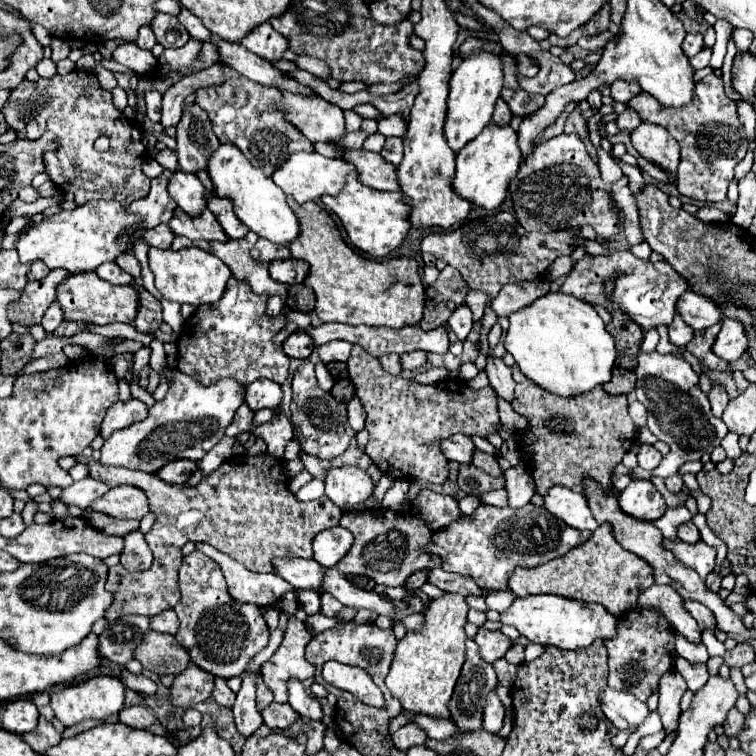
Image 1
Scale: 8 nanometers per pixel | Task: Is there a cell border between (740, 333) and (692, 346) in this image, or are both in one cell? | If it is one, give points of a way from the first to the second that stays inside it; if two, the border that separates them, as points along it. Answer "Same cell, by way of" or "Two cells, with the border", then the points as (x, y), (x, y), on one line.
Two cells, with the border (721, 323), (721, 330), (718, 332), (718, 336), (715, 337), (713, 351), (716, 356), (731, 362)

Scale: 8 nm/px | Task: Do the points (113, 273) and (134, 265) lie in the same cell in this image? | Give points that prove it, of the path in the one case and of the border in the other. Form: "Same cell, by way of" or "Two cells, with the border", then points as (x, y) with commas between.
Two cells, with the border (116, 261), (116, 264), (122, 270), (125, 270), (134, 278)

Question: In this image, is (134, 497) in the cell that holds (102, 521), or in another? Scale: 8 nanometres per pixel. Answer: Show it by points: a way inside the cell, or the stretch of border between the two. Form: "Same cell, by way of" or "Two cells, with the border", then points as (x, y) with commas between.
Two cells, with the border (90, 510), (96, 512), (104, 512), (104, 514), (108, 514), (108, 516), (113, 516), (114, 518), (134, 519), (139, 521)

